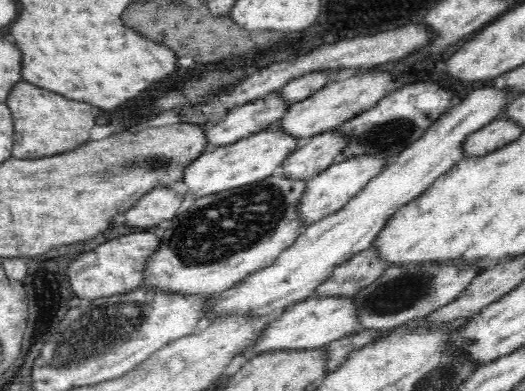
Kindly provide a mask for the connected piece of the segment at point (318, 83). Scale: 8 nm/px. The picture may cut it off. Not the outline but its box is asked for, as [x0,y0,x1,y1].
[279,72,335,105]

